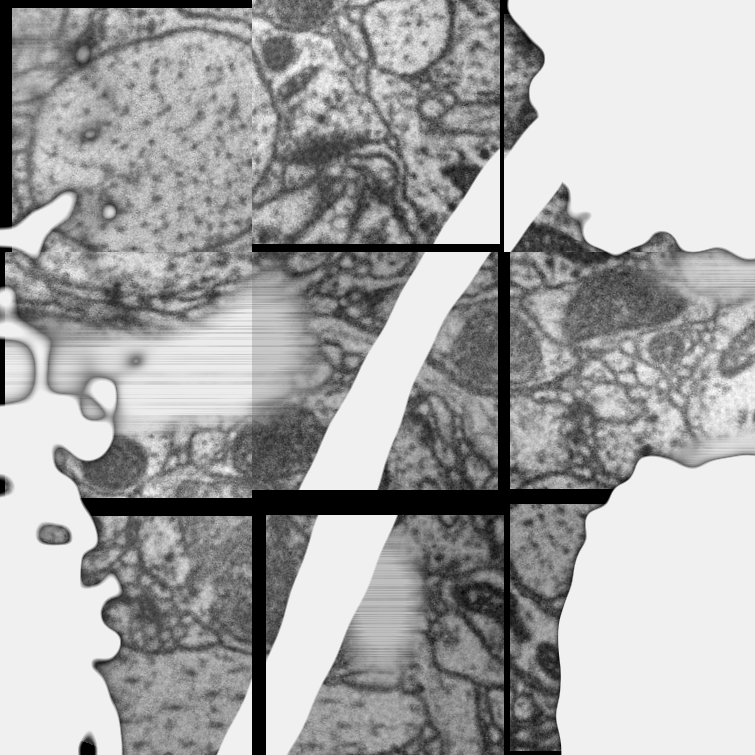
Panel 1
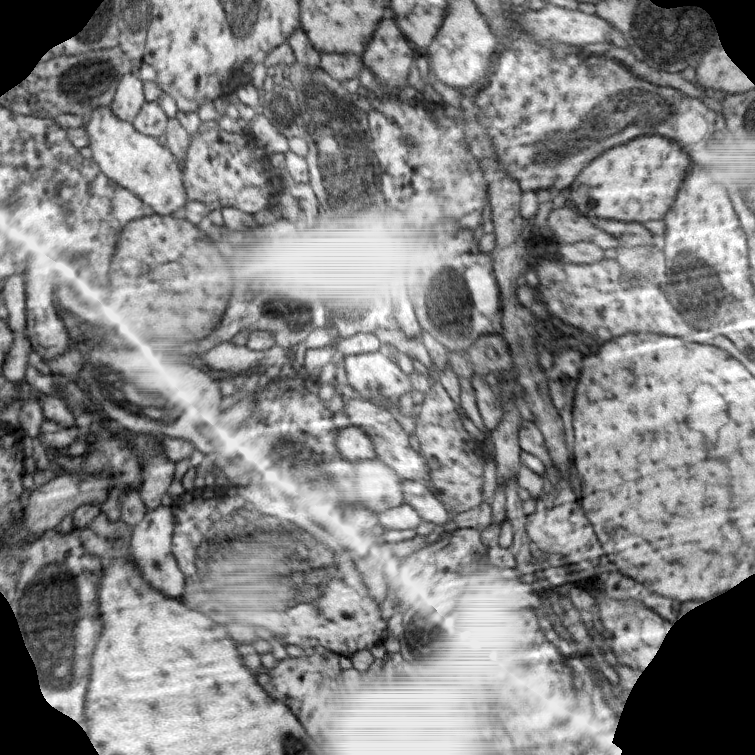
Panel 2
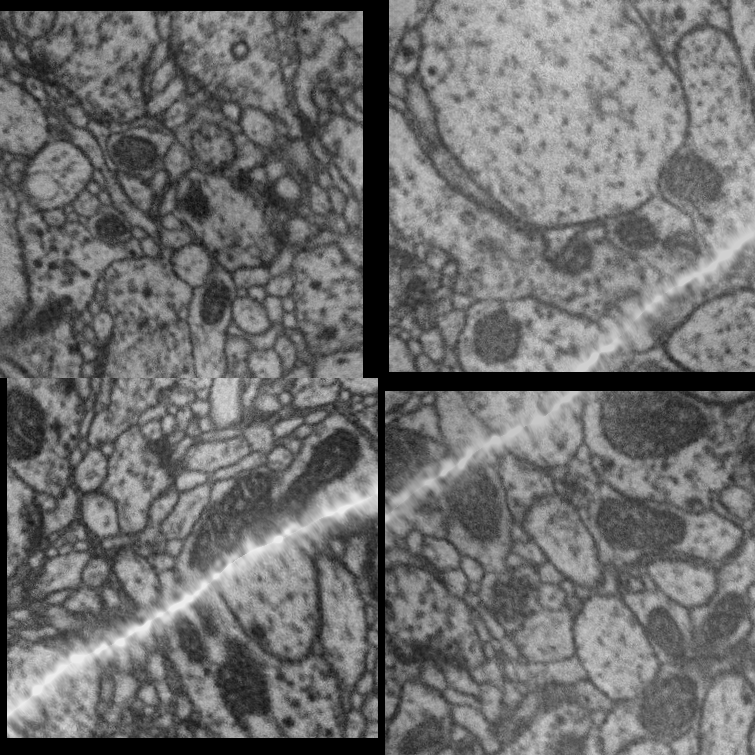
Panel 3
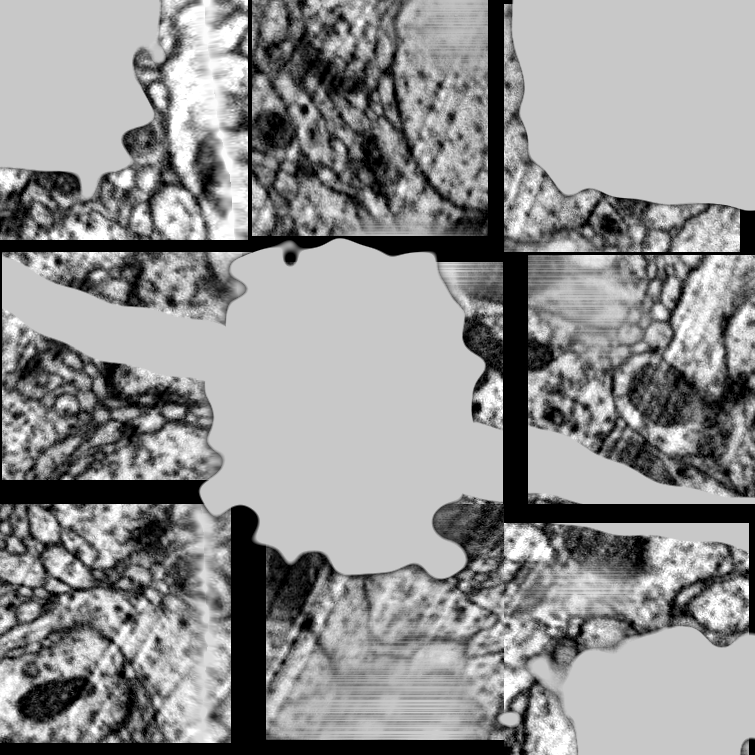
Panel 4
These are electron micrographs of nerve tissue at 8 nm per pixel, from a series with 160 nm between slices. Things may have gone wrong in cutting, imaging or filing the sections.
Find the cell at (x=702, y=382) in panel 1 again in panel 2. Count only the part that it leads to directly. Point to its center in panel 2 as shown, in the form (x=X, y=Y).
(x=216, y=9)

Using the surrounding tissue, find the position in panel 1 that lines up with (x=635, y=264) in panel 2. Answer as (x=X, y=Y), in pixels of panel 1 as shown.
(x=331, y=50)

